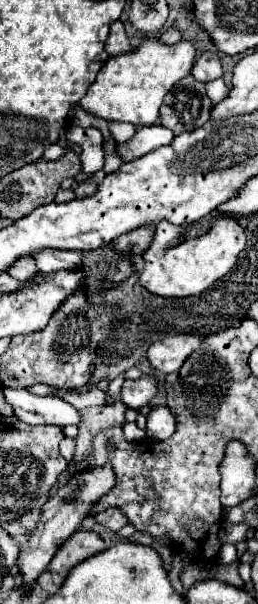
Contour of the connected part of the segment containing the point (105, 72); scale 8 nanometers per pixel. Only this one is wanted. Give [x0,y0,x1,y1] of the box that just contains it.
[80,37,196,127]

